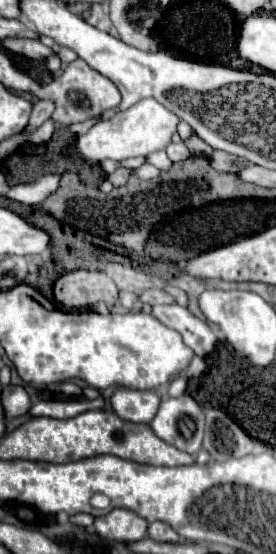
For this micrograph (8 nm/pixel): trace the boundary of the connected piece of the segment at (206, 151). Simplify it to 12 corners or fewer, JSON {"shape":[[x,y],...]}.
{"shape":[[197,134],[185,142],[193,156],[209,158],[215,150],[209,148]]}

